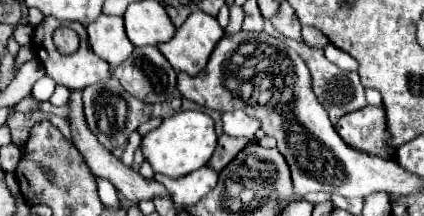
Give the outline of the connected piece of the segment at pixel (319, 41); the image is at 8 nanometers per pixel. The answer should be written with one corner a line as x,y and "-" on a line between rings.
312,26
302,28
302,42
308,44
310,48
320,48
320,50
324,50
328,46
328,38
320,30
316,30

